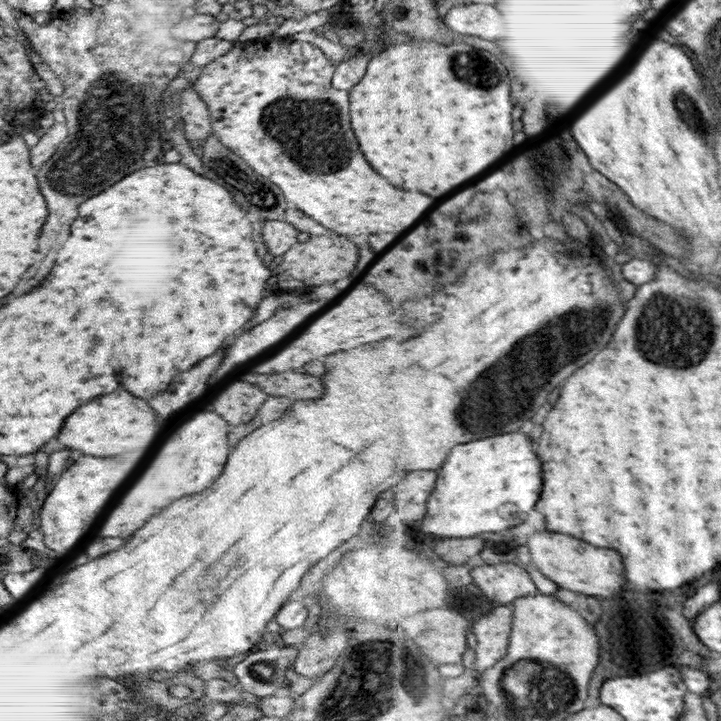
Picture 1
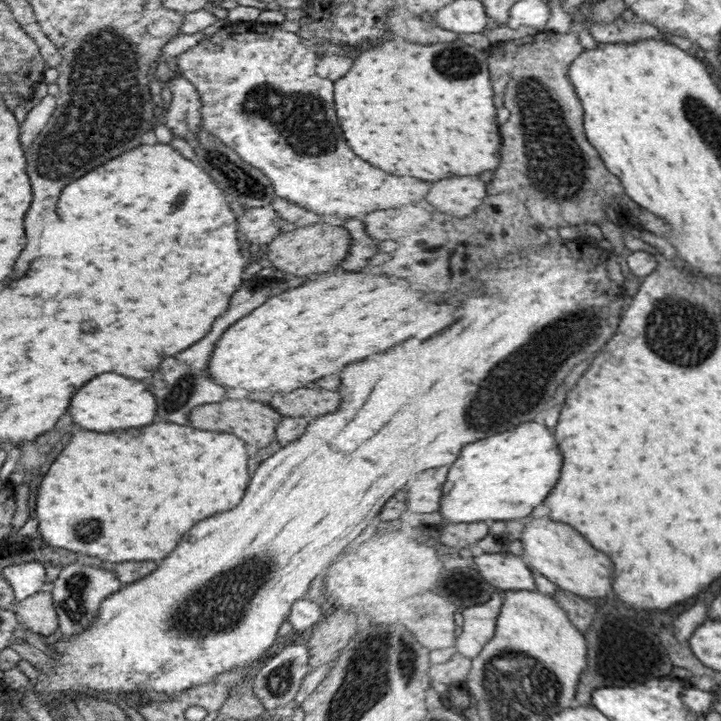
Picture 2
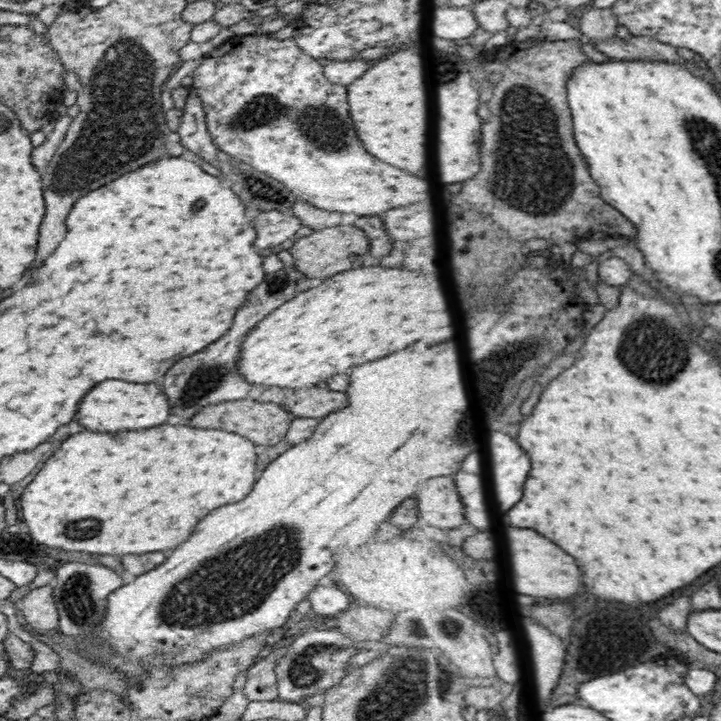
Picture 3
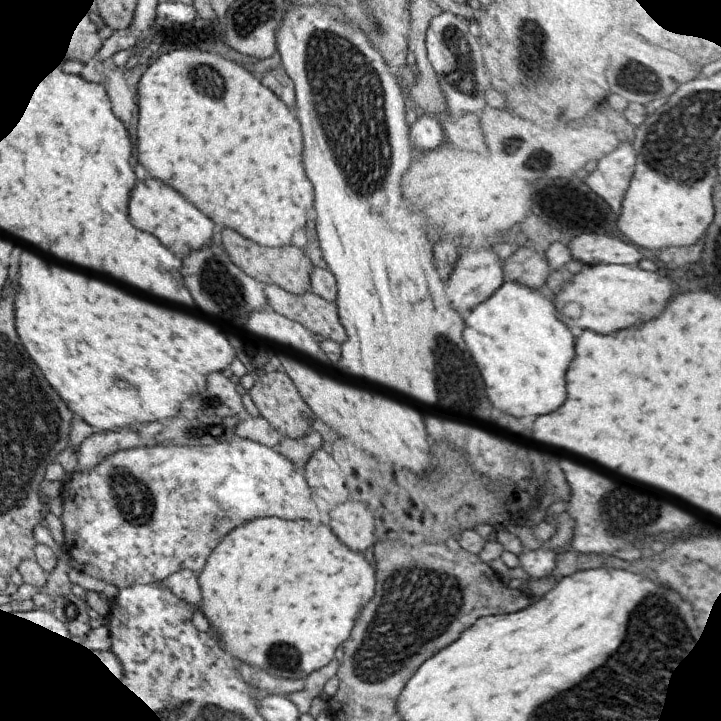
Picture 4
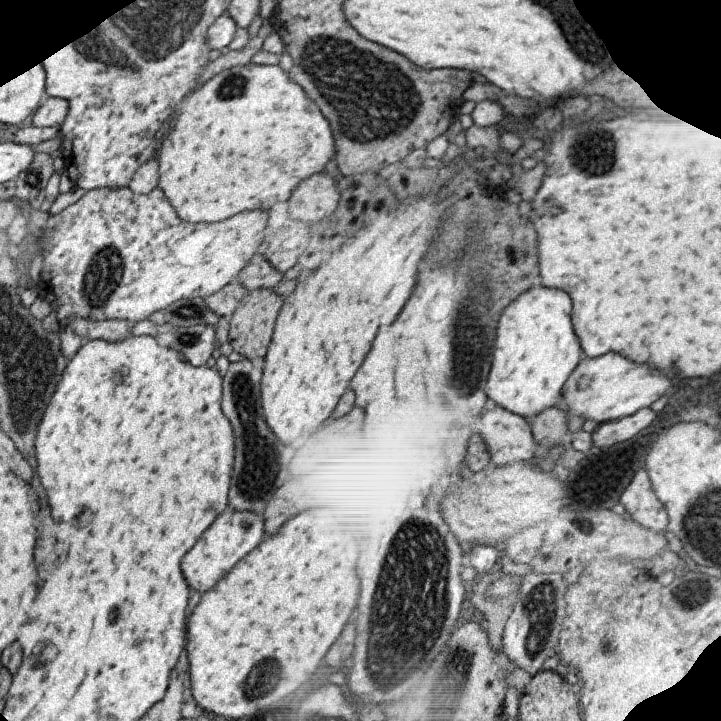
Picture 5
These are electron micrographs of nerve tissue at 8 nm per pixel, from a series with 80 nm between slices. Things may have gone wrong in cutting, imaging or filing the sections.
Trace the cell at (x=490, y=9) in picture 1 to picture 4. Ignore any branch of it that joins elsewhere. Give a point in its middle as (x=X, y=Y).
(x=279, y=711)

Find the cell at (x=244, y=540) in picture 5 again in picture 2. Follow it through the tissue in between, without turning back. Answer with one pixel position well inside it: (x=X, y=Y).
(x=113, y=401)

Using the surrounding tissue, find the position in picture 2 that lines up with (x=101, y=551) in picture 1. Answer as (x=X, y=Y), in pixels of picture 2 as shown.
(x=127, y=576)

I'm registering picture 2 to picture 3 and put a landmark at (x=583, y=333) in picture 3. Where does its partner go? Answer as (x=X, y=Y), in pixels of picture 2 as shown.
(x=612, y=322)

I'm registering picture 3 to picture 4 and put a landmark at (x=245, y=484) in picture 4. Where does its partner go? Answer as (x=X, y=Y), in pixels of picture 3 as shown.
(x=335, y=173)

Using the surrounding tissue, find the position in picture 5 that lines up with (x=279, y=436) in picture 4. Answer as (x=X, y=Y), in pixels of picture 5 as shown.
(x=242, y=290)

